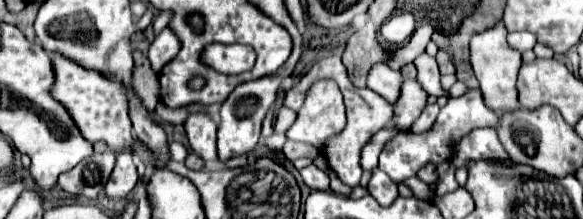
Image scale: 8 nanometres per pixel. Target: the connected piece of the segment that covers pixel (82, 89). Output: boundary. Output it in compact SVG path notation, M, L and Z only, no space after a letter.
M58 53L52 55L52 61L56 69L56 85L52 87L52 97L56 97L56 101L60 101L72 113L72 119L76 121L82 135L92 143L104 141L116 153L130 153L128 149L132 147L134 139L124 87L108 79L102 79L96 71L82 69L74 61L68 61Z

